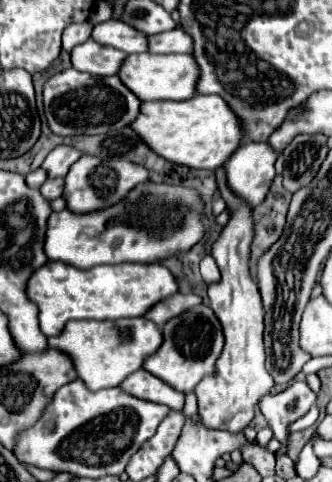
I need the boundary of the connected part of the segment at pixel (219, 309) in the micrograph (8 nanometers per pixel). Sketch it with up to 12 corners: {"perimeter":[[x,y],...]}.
{"perimeter":[[216,168],[228,224],[212,244],[208,298],[224,330],[196,386],[208,428],[240,432],[274,386],[252,280],[252,208]]}

